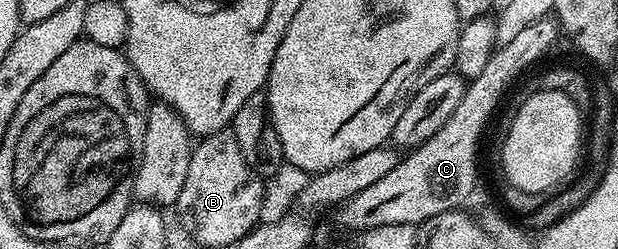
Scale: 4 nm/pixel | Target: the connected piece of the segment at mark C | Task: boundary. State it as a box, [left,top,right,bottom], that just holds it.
[333,16,560,232]

